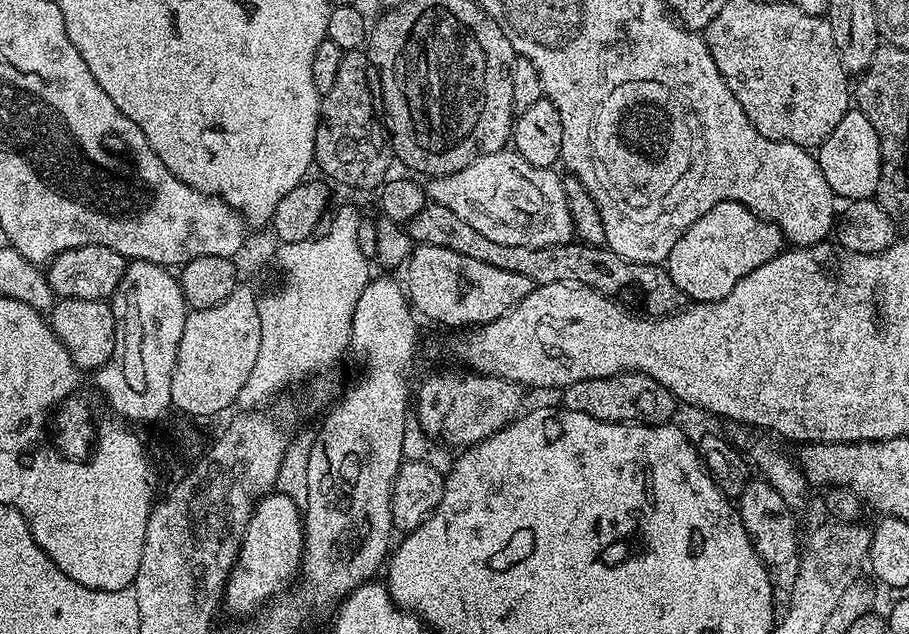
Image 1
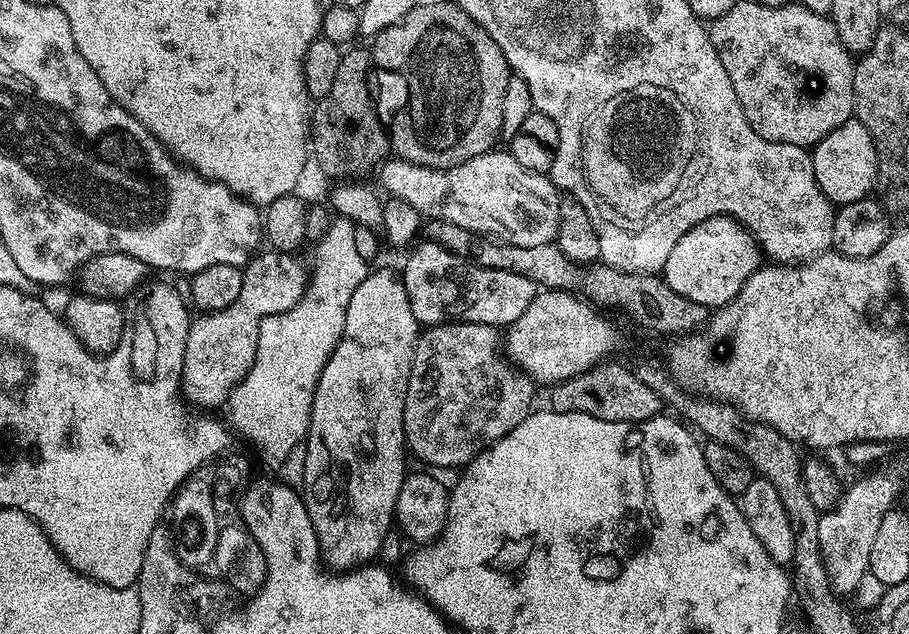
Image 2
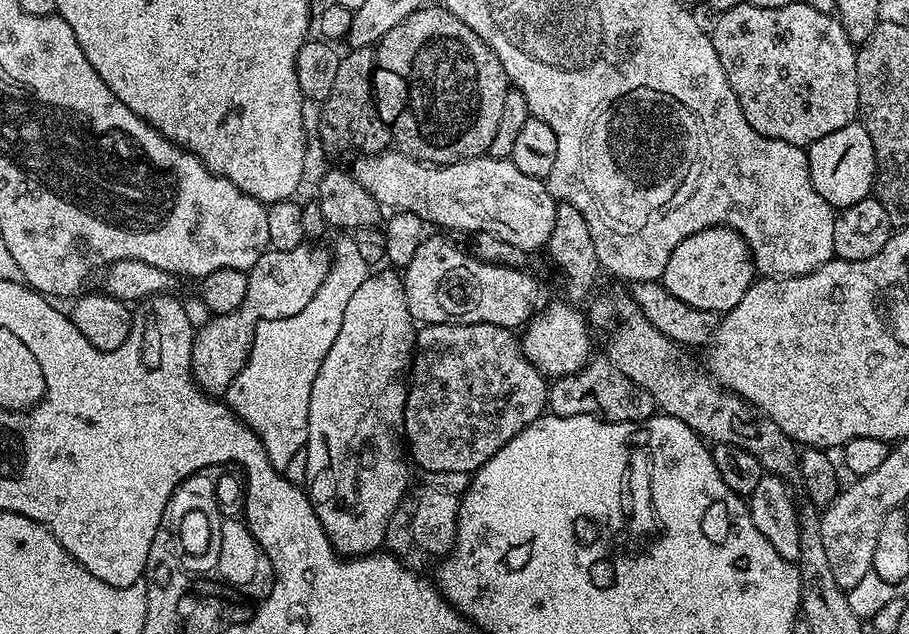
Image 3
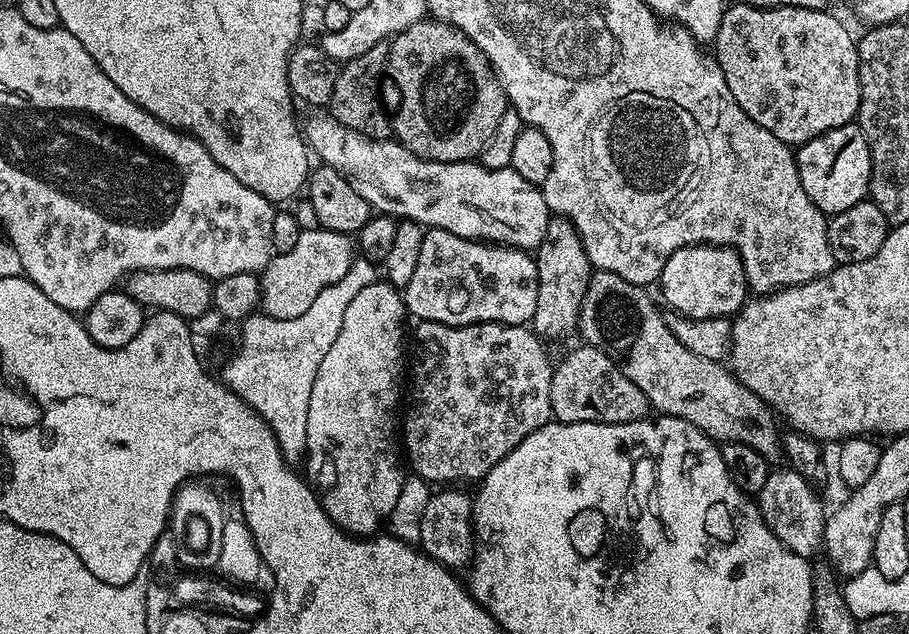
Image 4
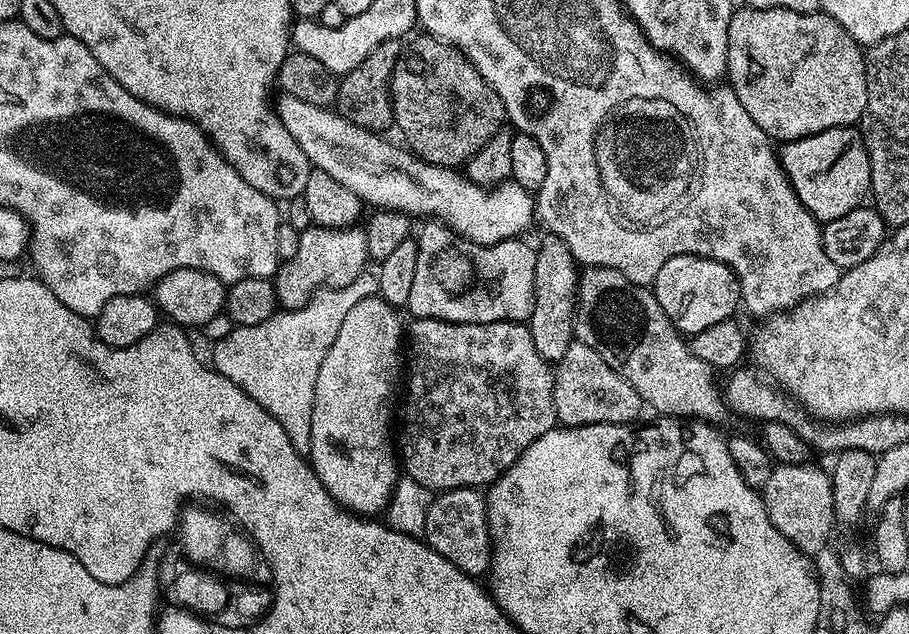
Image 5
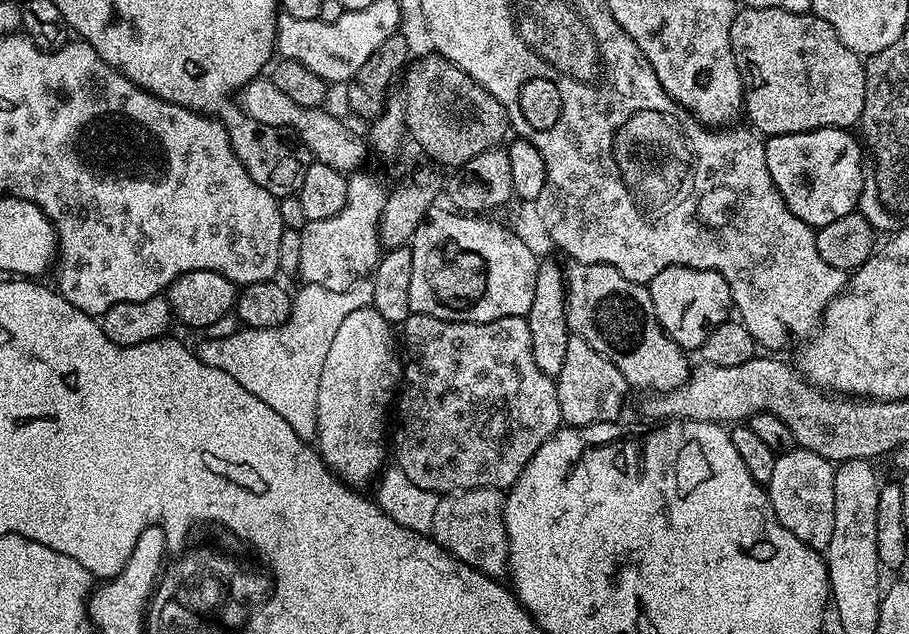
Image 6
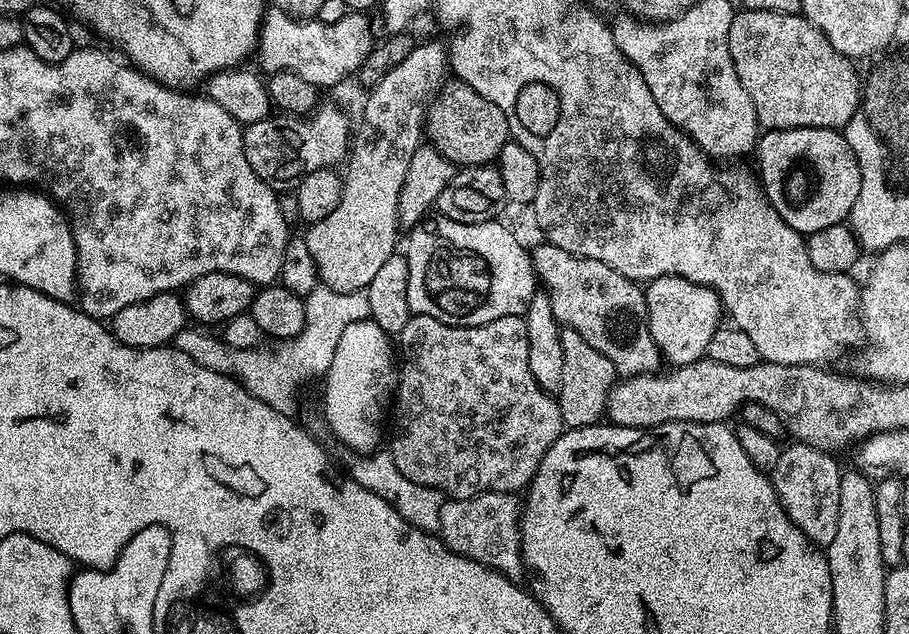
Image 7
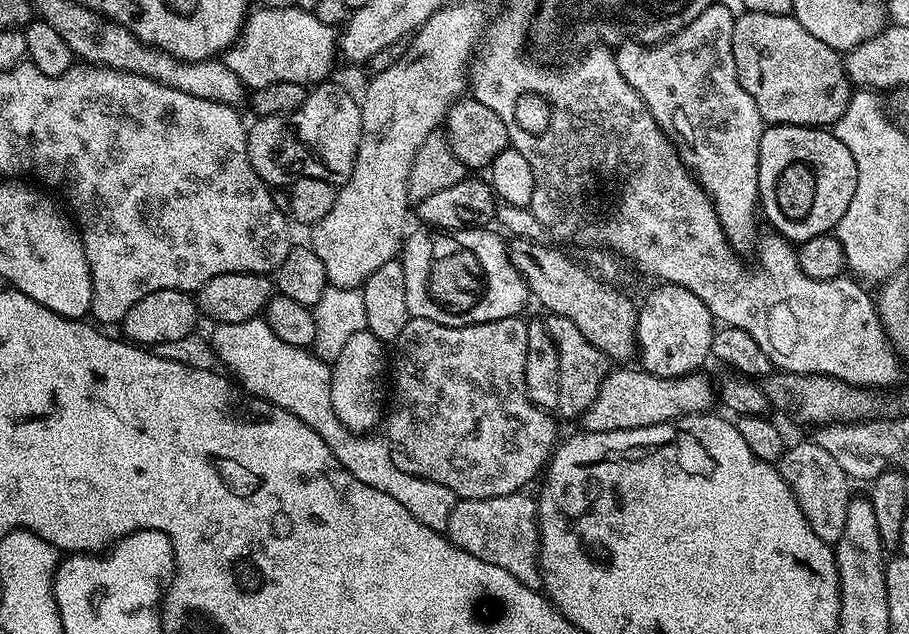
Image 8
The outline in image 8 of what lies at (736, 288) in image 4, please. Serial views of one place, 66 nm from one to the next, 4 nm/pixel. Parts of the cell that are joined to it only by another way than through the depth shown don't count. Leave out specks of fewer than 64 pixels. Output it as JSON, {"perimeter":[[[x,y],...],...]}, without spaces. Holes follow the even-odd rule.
{"perimeter":[[[663,282],[655,286],[636,314],[639,367],[655,376],[687,376],[703,369],[704,359],[709,359],[712,350],[714,321],[710,310],[698,294],[690,294],[682,286]]]}

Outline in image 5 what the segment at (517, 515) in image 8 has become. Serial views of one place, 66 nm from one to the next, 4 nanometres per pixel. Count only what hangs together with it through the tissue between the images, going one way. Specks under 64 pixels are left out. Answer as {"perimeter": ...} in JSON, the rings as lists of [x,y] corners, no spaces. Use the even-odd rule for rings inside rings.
{"perimeter":[[[449,488],[439,493],[426,514],[422,537],[442,558],[454,562],[467,576],[483,577],[492,566],[492,538],[488,530],[488,502],[480,488]]]}

